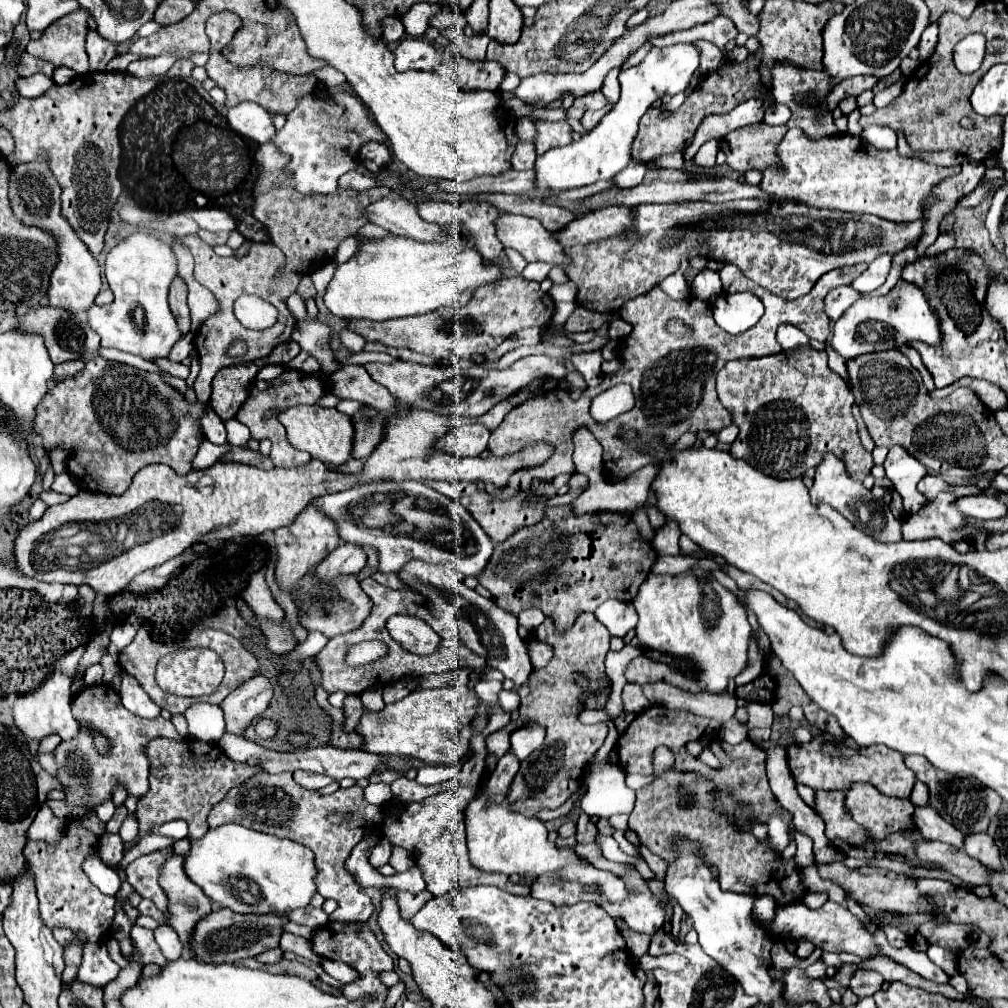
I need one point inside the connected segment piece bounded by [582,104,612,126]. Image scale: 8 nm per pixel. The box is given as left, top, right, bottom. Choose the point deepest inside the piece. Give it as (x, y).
(590, 118)

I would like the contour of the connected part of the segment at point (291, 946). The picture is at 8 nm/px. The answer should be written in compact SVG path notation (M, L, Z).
M290 932L282 934L280 948L282 948L284 952L288 952L288 950L290 950L290 952L294 952L294 954L302 956L302 958L308 958L308 960L316 960L316 962L320 962L320 960L322 960L320 956L316 956L316 952L312 950L312 946L310 946L310 942L308 942L306 938L296 936L296 934L290 934Z

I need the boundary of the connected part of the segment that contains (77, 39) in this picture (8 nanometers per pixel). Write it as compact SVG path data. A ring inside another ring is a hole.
M76 10L52 22L40 36L40 40L30 40L26 52L48 60L54 66L72 68L76 74L88 72L86 54L86 34L88 34L88 10Z

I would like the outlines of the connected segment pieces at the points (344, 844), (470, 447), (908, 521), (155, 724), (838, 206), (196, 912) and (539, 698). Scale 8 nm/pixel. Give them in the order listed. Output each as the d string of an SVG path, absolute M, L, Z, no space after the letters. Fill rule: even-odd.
M472 758L466 762L466 778L462 780L462 786L454 792L440 792L422 802L388 802L382 806L374 806L364 800L364 788L360 788L358 784L340 788L334 794L324 796L320 792L298 786L292 774L256 774L244 782L248 790L232 790L218 806L212 808L208 824L212 828L234 822L308 846L316 858L316 890L324 898L334 898L338 902L338 908L330 914L330 922L366 922L374 912L374 904L370 896L360 890L356 878L346 870L346 860L352 848L368 834L378 834L380 838L384 836L392 846L408 850L422 870L426 890L434 896L442 896L454 888L480 884L498 886L502 890L508 888L510 880L506 874L480 870L468 860L464 808L480 792L480 778L480 764ZM332 812L344 814L346 820L340 824L332 824L328 820L328 814Z
M472 422L450 430L450 434L440 438L432 446L432 450L452 454L454 458L480 456L486 450L488 438L490 438L490 430L480 422Z
M940 492L918 512L906 514L902 518L902 538L940 538L946 544L956 544L960 540L970 540L976 532L986 532L984 528L970 526L966 522L966 516L956 508L958 498L960 496L956 496L954 492Z
M92 686L84 688L74 700L72 700L72 714L78 720L80 726L94 726L102 734L106 734L112 740L112 750L106 756L100 756L92 744L92 738L80 730L78 738L62 742L54 750L54 758L58 764L56 778L66 786L66 798L68 804L74 806L92 806L96 808L102 800L112 796L114 784L122 782L128 788L128 794L144 796L148 792L148 756L144 754L144 748L154 738L170 738L170 740L182 740L182 736L176 732L174 724L170 720L164 720L162 716L154 720L146 720L140 716L134 716L128 712L116 690L112 686Z
M790 128L786 132L776 148L776 156L782 170L776 166L766 168L760 184L762 190L806 206L852 214L874 214L890 222L914 222L922 218L924 208L920 208L920 204L930 194L930 188L942 178L960 172L960 166L938 168L928 166L922 160L902 158L896 150L878 150L862 138L854 144L850 134L808 140L800 128Z
M172 854L172 858L168 858L162 866L158 882L168 898L168 924L178 932L182 944L190 950L192 932L198 920L212 912L212 902L200 888L196 888L194 882L188 882L182 862L184 858L180 854Z
M590 612L582 614L574 622L574 626L568 628L568 634L560 634L552 618L546 618L536 628L534 638L550 644L554 656L546 668L532 670L530 684L524 690L518 690L518 694L522 696L520 716L526 718L528 724L538 722L546 728L544 746L520 762L520 772L516 774L516 780L512 780L510 796L506 798L510 808L524 816L534 816L536 812L546 808L558 808L576 792L582 782L580 778L586 768L586 760L604 744L604 738L608 734L606 722L600 722L600 728L584 726L578 720L578 714L584 708L602 710L612 690L604 688L602 692L592 692L590 688L576 686L574 682L576 676L586 676L590 680L602 680L606 676L604 658L610 648L612 636Z

